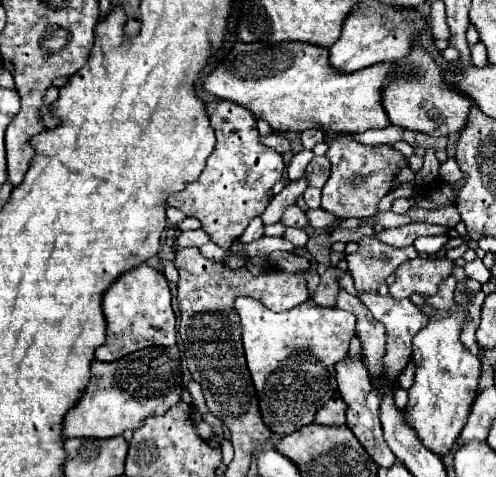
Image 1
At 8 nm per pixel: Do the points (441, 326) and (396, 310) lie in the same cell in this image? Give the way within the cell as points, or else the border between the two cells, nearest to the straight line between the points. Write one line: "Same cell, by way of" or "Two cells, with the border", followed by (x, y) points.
Two cells, with the border (412, 357), (412, 341), (415, 334), (418, 334), (430, 320), (430, 316), (427, 316), (427, 313), (423, 312), (420, 307)

